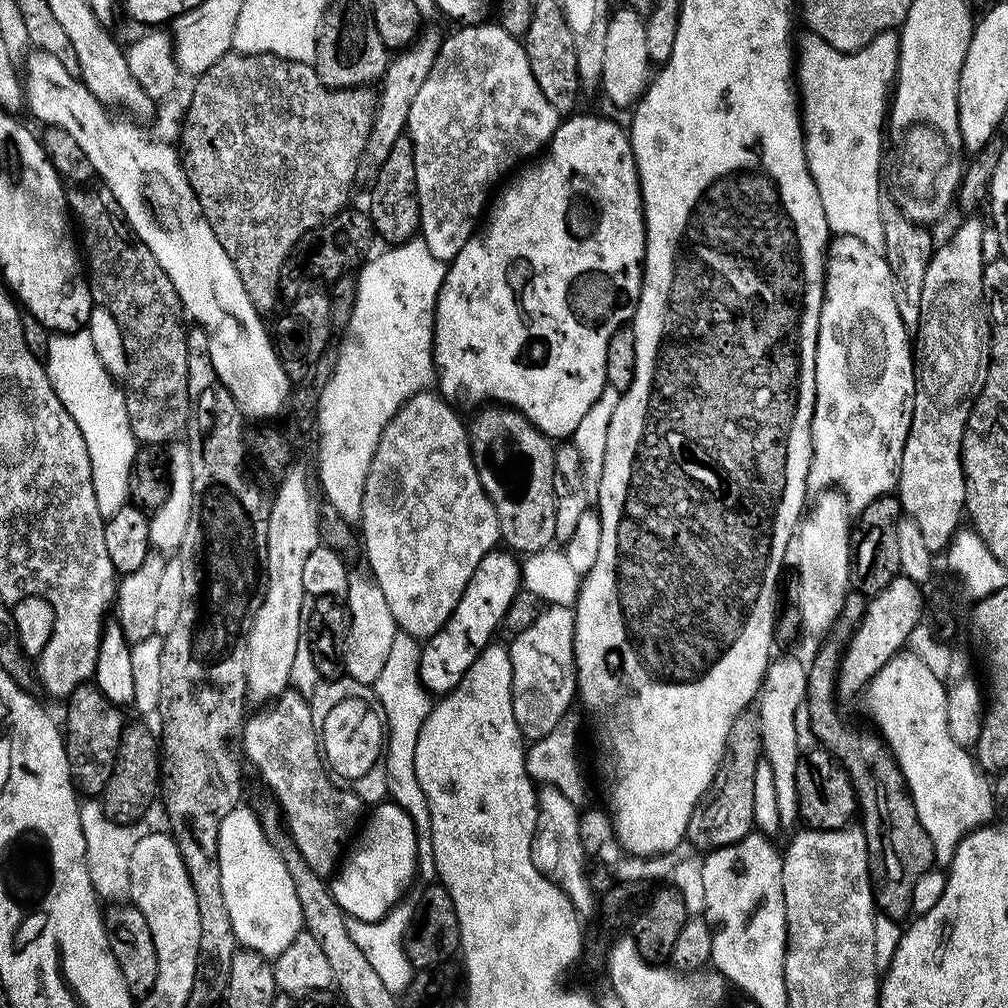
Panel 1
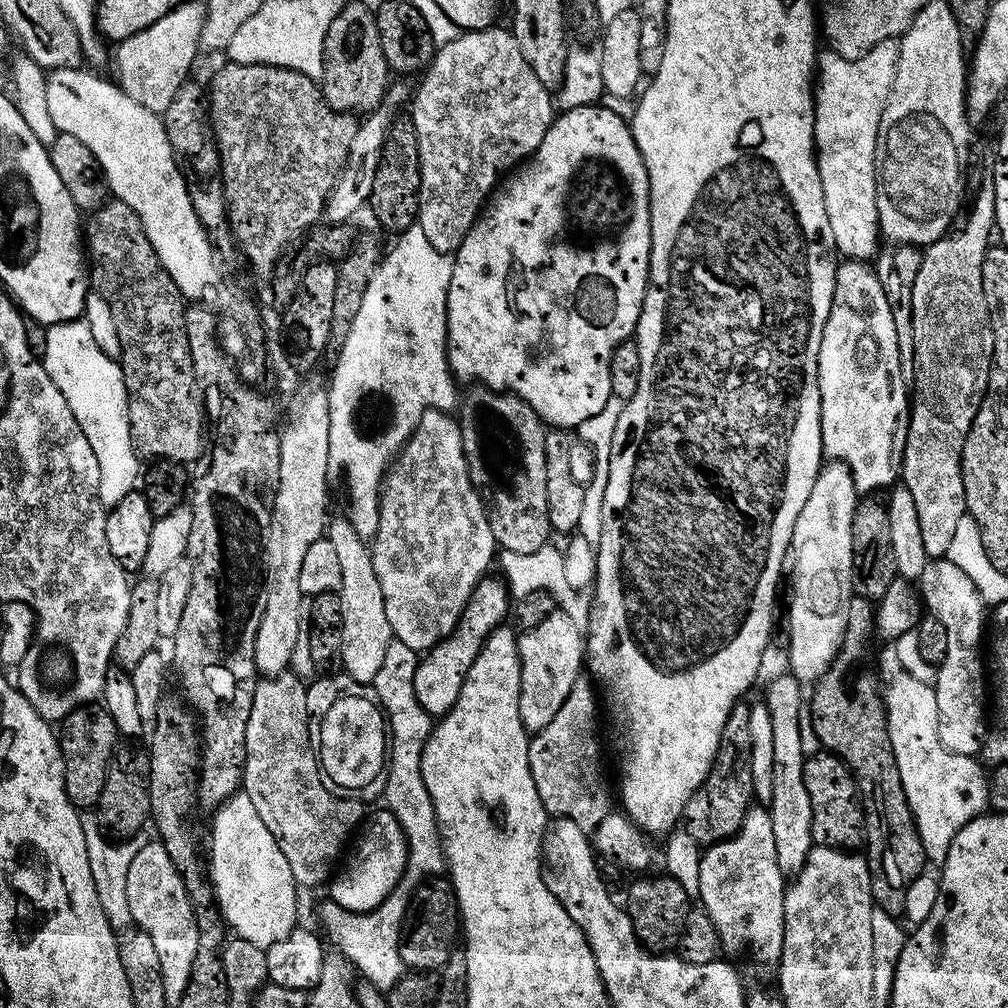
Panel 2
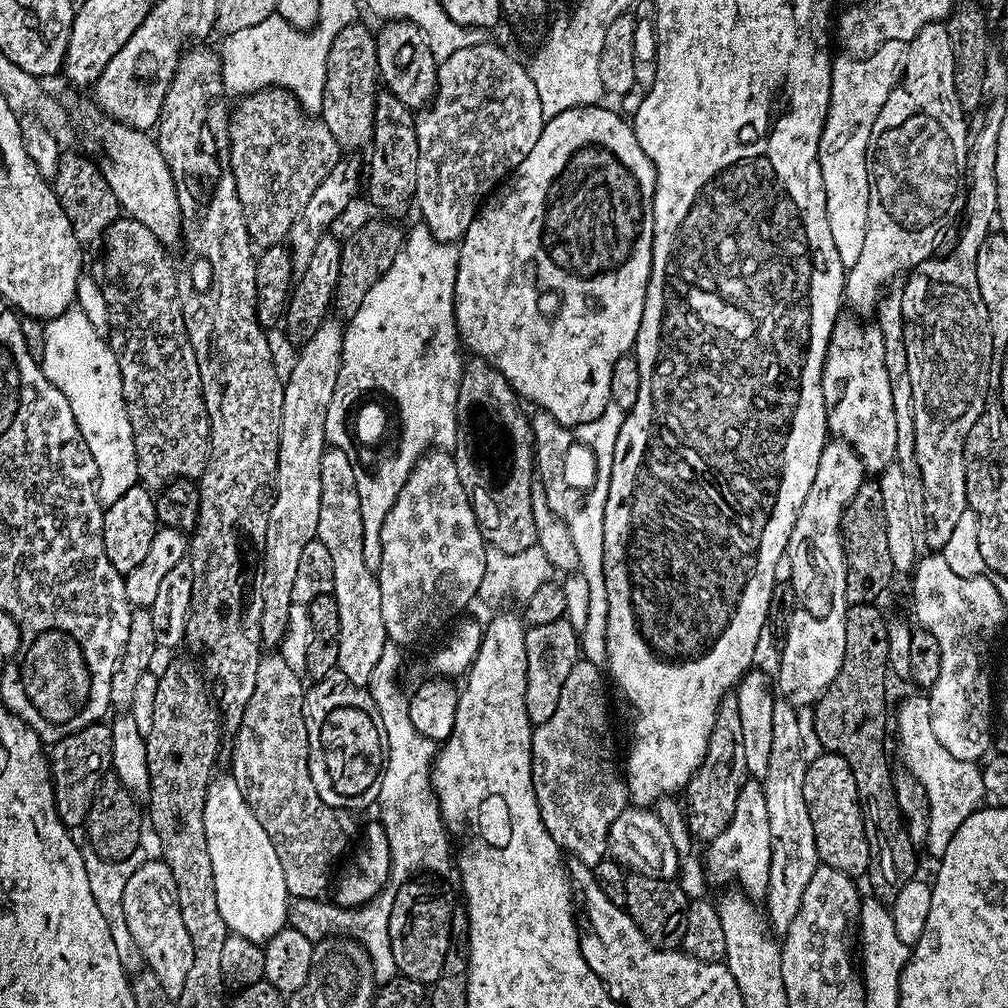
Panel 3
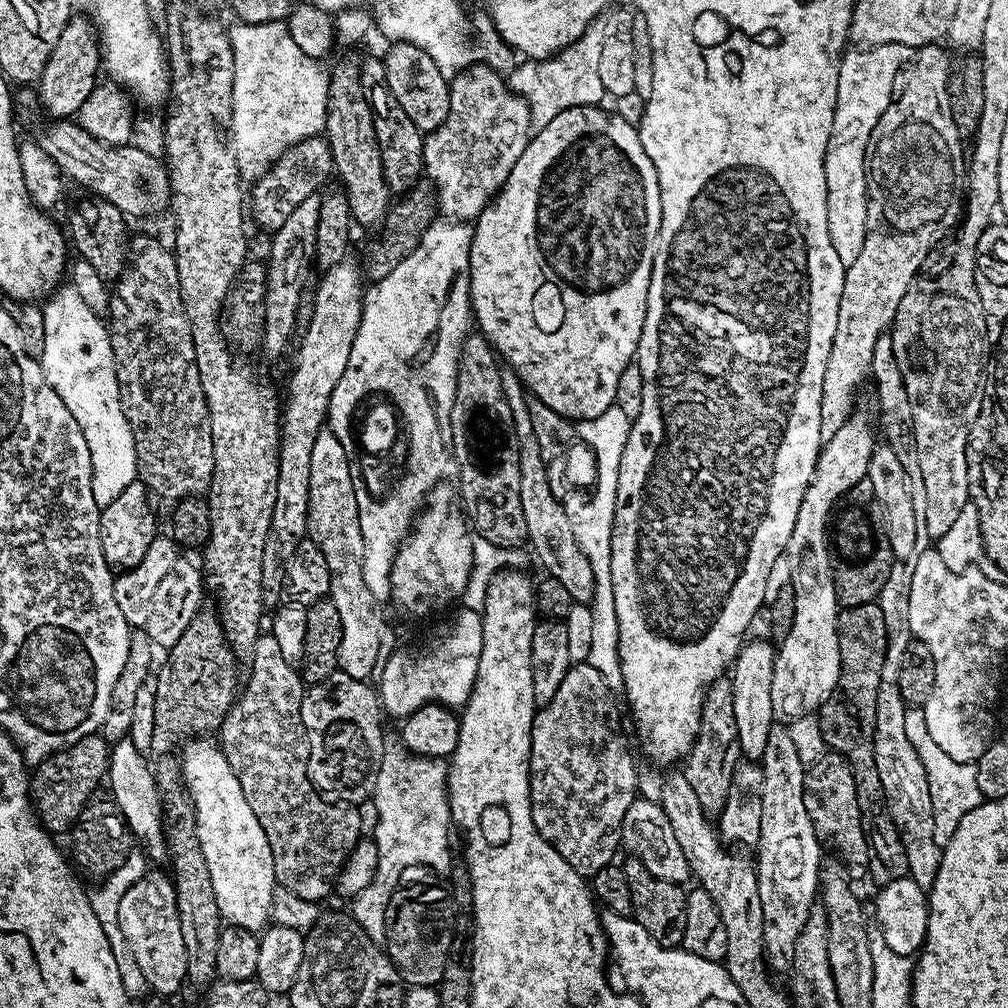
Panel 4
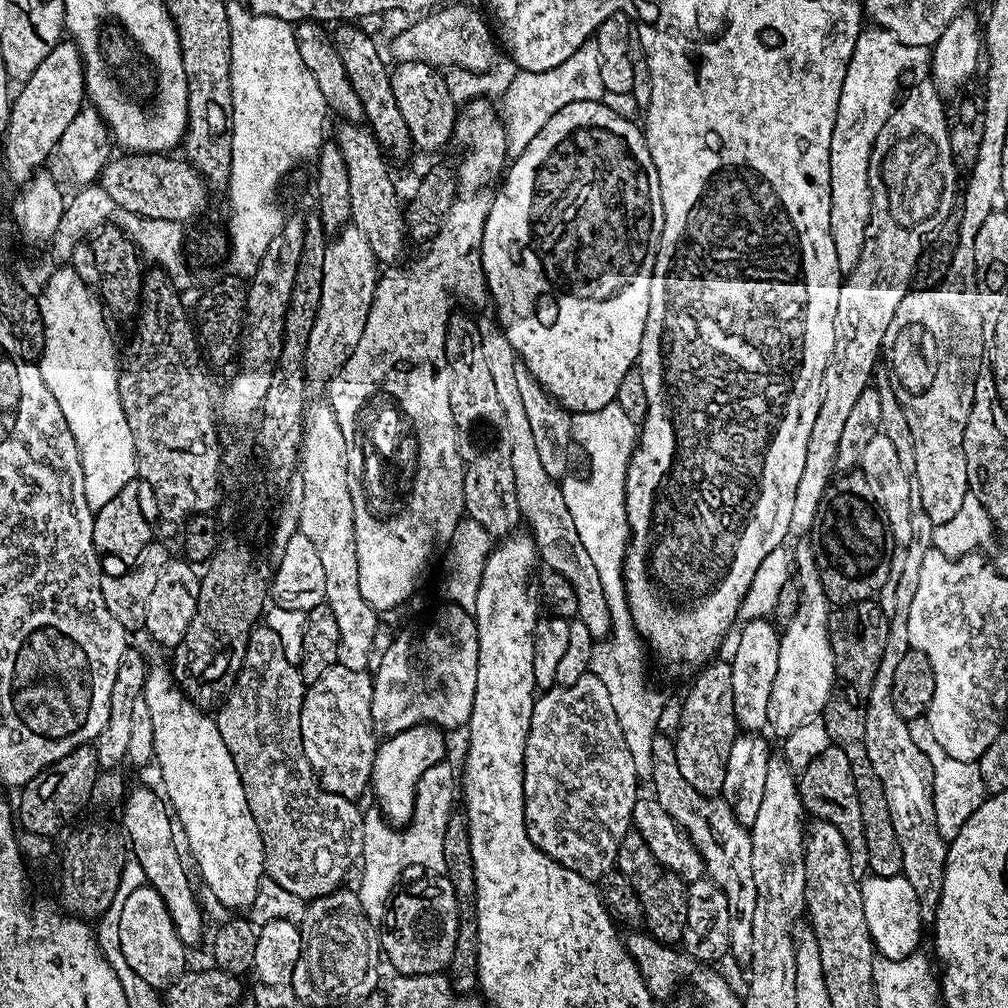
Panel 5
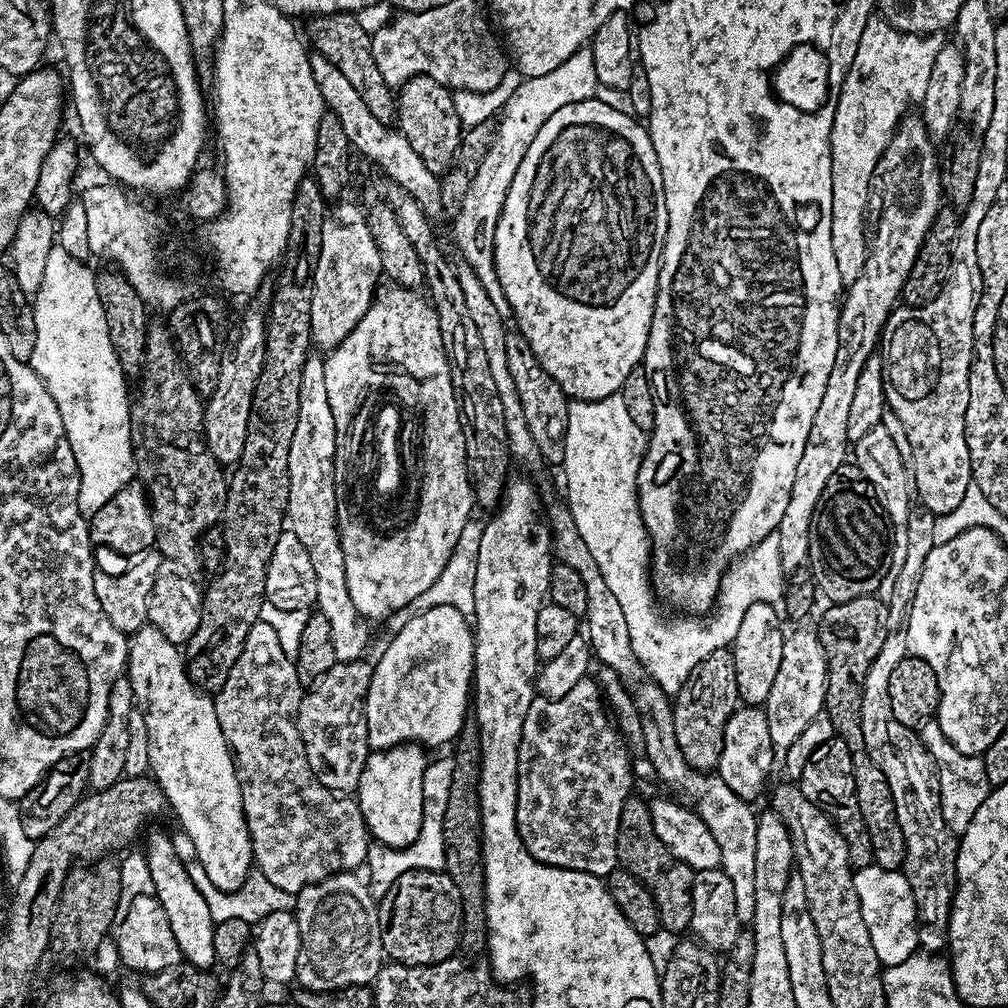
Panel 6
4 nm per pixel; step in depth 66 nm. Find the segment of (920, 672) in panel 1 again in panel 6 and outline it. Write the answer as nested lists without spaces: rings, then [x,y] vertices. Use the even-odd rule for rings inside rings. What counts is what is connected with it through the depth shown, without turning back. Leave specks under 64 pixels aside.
[[[934,718],[926,720],[920,725],[918,735],[924,749],[931,754],[932,761],[936,763],[944,827],[949,828],[953,834],[962,834],[966,830],[966,826],[970,826],[974,814],[978,814],[978,806],[982,806],[982,802],[986,802],[990,791],[983,759],[979,756],[962,754],[962,750],[958,750],[958,746],[954,746],[950,742],[950,738],[946,738],[946,734],[942,734],[942,726]]]

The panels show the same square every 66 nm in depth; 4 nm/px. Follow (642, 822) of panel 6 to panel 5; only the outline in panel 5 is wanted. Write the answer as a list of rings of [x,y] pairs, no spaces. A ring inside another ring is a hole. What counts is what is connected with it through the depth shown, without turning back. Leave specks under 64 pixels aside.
[[[635,830],[628,831],[622,838],[622,842],[618,846],[615,869],[628,877],[629,883],[632,884],[637,892],[638,899],[642,904],[642,910],[644,911],[643,927],[648,935],[654,937],[655,940],[659,940],[662,944],[669,946],[679,945],[684,939],[684,931],[686,930],[688,884],[685,880],[678,878],[678,874],[674,874],[666,866],[662,866],[662,862],[658,862],[658,858],[654,858],[654,854],[650,852],[650,846],[646,846],[646,842]]]

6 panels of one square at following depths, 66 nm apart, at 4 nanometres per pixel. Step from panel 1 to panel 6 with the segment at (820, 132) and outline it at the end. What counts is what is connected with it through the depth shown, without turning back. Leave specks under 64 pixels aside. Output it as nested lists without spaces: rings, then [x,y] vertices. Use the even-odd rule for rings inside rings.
[[[873,14],[868,17],[868,21],[866,22],[866,30],[862,30],[862,38],[858,42],[858,54],[854,54],[854,62],[850,62],[850,66],[848,67],[848,73],[846,74],[846,78],[842,82],[842,90],[840,91],[840,97],[838,98],[838,106],[836,107],[836,113],[834,114],[834,126],[832,127],[832,225],[830,226],[830,234],[832,235],[832,241],[834,242],[834,262],[838,262],[838,274],[840,275],[841,285],[847,286],[852,284],[855,280],[857,280],[860,275],[864,273],[864,263],[866,262],[866,258],[868,257],[868,250],[870,247],[869,241],[866,239],[866,232],[864,236],[864,207],[868,204],[868,187],[873,187],[874,177],[876,175],[876,167],[878,166],[878,162],[882,158],[882,154],[886,150],[886,146],[890,142],[890,138],[896,132],[896,128],[900,125],[900,121],[904,119],[906,113],[909,111],[908,104],[912,104],[915,102],[923,101],[924,95],[926,94],[926,86],[930,82],[930,70],[934,70],[934,58],[938,58],[938,50],[942,46],[941,37],[936,34],[929,34],[926,36],[919,36],[918,34],[914,34],[913,32],[900,32],[895,28],[894,25],[887,18],[879,15]]]

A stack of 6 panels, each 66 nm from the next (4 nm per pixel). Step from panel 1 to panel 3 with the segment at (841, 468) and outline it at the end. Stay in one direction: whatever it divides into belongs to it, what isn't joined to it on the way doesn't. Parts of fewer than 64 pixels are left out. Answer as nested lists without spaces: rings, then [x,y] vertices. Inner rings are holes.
[[[838,322],[832,327],[828,352],[824,355],[824,405],[828,408],[828,430],[837,440],[844,440],[858,454],[865,473],[879,474],[896,459],[898,426],[894,423],[894,394],[890,394],[890,374],[886,374],[886,346],[879,327],[863,332],[856,324]]]

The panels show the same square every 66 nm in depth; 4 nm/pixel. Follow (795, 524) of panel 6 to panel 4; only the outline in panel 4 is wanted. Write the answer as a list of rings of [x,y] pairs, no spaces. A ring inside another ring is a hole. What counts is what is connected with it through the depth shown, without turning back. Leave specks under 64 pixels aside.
[[[939,43],[926,44],[915,53],[916,65],[912,68],[912,84],[904,88],[904,93],[897,95],[889,104],[888,108],[878,118],[878,126],[870,134],[868,143],[868,159],[866,161],[866,171],[868,174],[868,209],[866,210],[866,238],[862,242],[862,254],[854,258],[854,262],[844,269],[844,285],[842,286],[842,298],[838,306],[838,326],[834,330],[834,342],[830,350],[830,358],[826,362],[826,378],[822,378],[822,422],[820,423],[821,441],[828,441],[834,438],[834,433],[842,427],[842,422],[846,422],[854,411],[852,403],[856,400],[856,391],[860,388],[863,380],[869,379],[872,371],[872,359],[874,358],[874,346],[880,336],[889,331],[893,318],[896,317],[898,302],[906,294],[906,290],[911,286],[912,281],[917,279],[918,273],[923,269],[924,259],[928,251],[939,244],[941,240],[949,235],[948,231],[957,227],[962,216],[962,209],[966,203],[966,144],[958,132],[958,127],[951,117],[950,95],[947,93],[947,80],[950,69],[950,59],[946,53],[940,49]]]

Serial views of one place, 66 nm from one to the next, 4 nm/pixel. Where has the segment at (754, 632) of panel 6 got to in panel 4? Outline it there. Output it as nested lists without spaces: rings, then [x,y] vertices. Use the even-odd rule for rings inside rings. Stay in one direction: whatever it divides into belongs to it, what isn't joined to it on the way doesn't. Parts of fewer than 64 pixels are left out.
[[[749,639],[736,655],[736,663],[730,668],[734,690],[734,723],[738,725],[740,755],[752,762],[763,757],[766,738],[770,738],[770,730],[777,719],[774,702],[770,698],[770,686],[774,686],[776,648],[767,639],[764,640]]]

